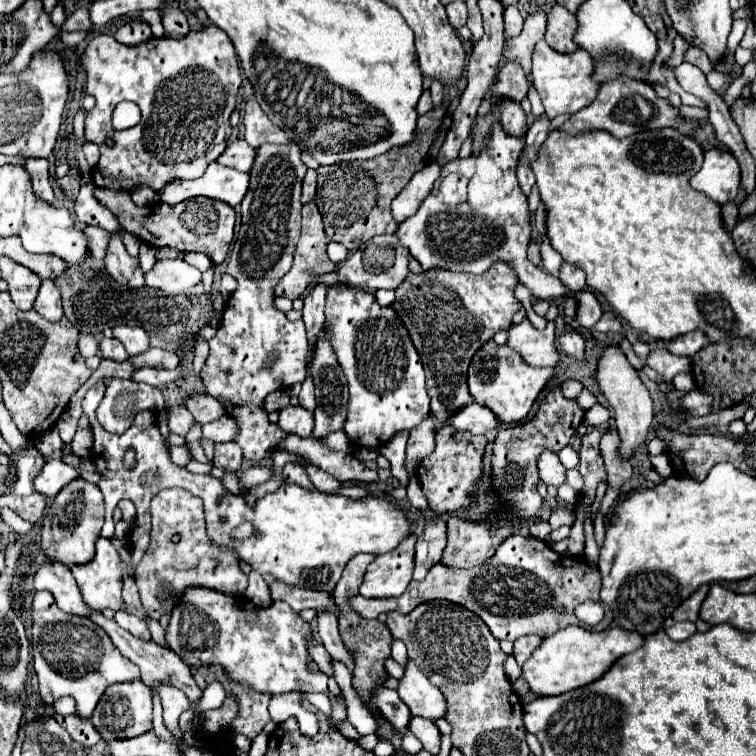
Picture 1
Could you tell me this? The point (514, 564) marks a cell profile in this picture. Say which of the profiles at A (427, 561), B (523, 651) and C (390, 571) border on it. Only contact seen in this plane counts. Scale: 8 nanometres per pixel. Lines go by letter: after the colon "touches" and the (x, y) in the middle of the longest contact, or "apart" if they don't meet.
A: touches (426, 573)
B: touches (529, 633)
C: touches (387, 596)

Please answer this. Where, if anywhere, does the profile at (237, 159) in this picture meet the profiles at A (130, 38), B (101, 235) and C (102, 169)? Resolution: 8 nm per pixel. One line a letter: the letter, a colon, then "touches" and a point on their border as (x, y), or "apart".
A: apart
B: apart
C: touches (222, 153)

